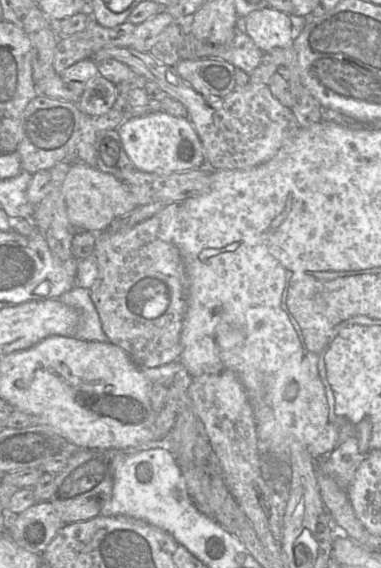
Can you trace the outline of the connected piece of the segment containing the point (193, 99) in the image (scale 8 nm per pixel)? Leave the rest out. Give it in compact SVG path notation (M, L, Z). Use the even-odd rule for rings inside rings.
M131 47L102 48L91 58L95 62L104 59L116 59L129 66L140 78L147 78L157 84L167 95L180 101L188 111L188 119L194 126L205 158L205 166L211 170L250 169L270 160L300 129L291 108L283 106L271 93L268 84L251 83L235 86L223 97L204 96L185 82L175 67L157 61L150 53L141 53Z

